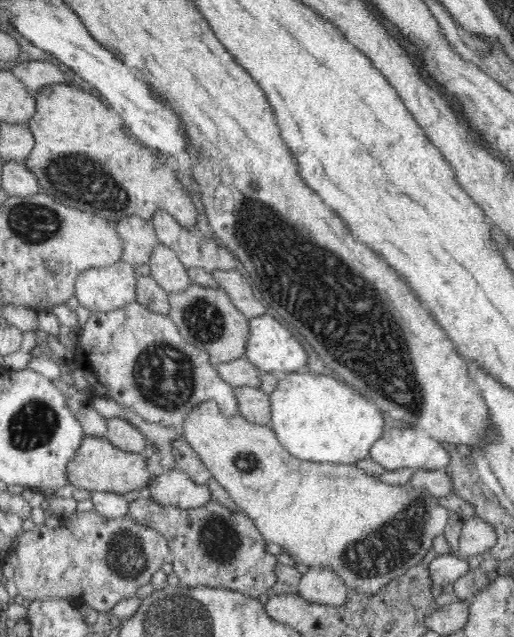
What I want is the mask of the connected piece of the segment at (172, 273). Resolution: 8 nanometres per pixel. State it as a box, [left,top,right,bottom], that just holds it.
[148,245,191,292]

